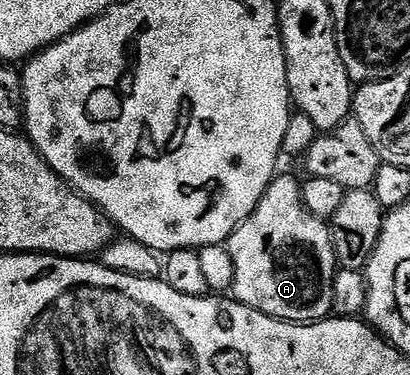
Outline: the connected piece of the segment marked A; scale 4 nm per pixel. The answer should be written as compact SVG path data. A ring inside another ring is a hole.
M283 174L276 175L270 186L265 190L261 202L257 202L253 214L249 214L249 218L245 218L245 222L241 222L241 226L237 226L237 230L233 230L233 234L227 240L225 247L229 258L233 258L235 281L231 287L231 292L233 293L234 299L238 300L239 303L249 306L261 314L274 316L276 320L290 320L292 324L314 324L315 321L326 320L332 315L333 286L335 285L335 274L337 271L333 238L331 237L328 221L318 220L313 214L309 214L309 210L303 204L303 190L298 179L295 181L291 176L283 176Z

